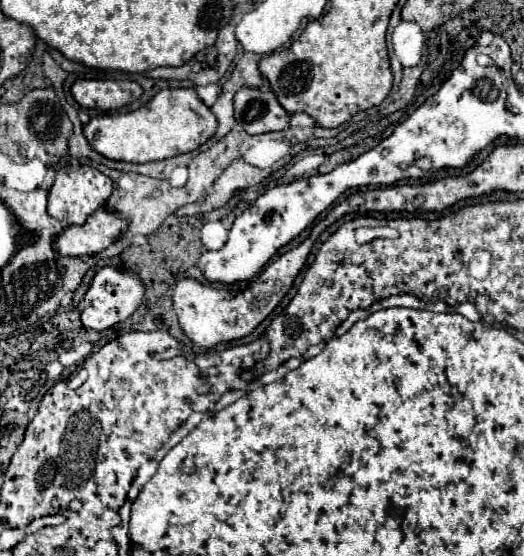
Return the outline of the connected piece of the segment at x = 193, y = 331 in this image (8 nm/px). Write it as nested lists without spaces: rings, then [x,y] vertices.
[[[341,202],[337,204],[325,220],[321,220],[319,224],[313,226],[311,230],[311,236],[301,244],[297,246],[295,250],[289,250],[285,252],[283,256],[279,256],[275,260],[275,274],[273,278],[267,278],[267,274],[263,274],[259,278],[259,284],[257,280],[253,284],[249,284],[247,288],[239,290],[235,296],[233,296],[233,290],[229,288],[211,288],[207,284],[201,284],[193,278],[183,278],[175,290],[173,290],[173,308],[179,316],[179,326],[183,328],[183,332],[201,348],[211,348],[215,344],[221,344],[221,342],[231,342],[231,340],[239,340],[239,338],[245,338],[247,334],[251,334],[271,312],[273,308],[285,298],[285,294],[289,292],[289,288],[293,286],[293,280],[295,276],[301,272],[309,252],[311,252],[311,246],[313,242],[317,240],[317,236],[327,228],[331,226],[337,218],[345,216],[349,210],[347,210],[347,202]]]

